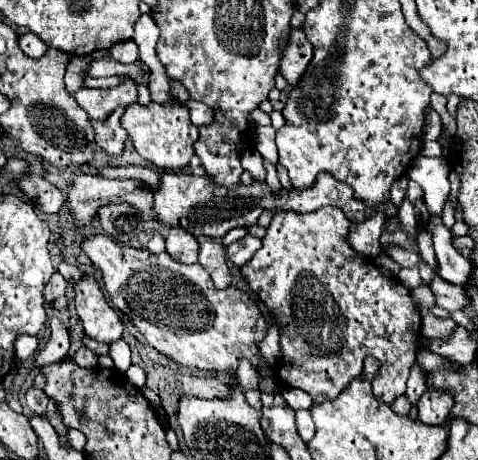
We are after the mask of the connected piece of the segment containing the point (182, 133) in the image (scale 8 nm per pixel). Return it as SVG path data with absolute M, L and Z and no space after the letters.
M135 102L135 104L125 108L121 124L127 130L135 150L145 160L155 164L157 168L181 170L181 168L189 166L189 160L195 154L193 144L195 144L199 132L197 132L197 126L189 120L189 110L183 104L161 106L157 102L151 102L149 106L141 106Z

